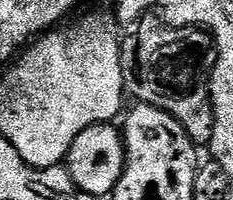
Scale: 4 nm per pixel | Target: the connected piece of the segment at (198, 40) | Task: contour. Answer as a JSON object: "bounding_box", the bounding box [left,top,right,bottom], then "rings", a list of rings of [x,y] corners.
{"bounding_box":[133,29,215,144],"rings":[[[203,29],[166,30],[153,36],[148,43],[141,44],[135,51],[133,83],[139,86],[138,102],[171,114],[187,130],[195,144],[210,144],[215,132],[215,104],[211,102],[211,73],[215,69],[212,36]]]}

